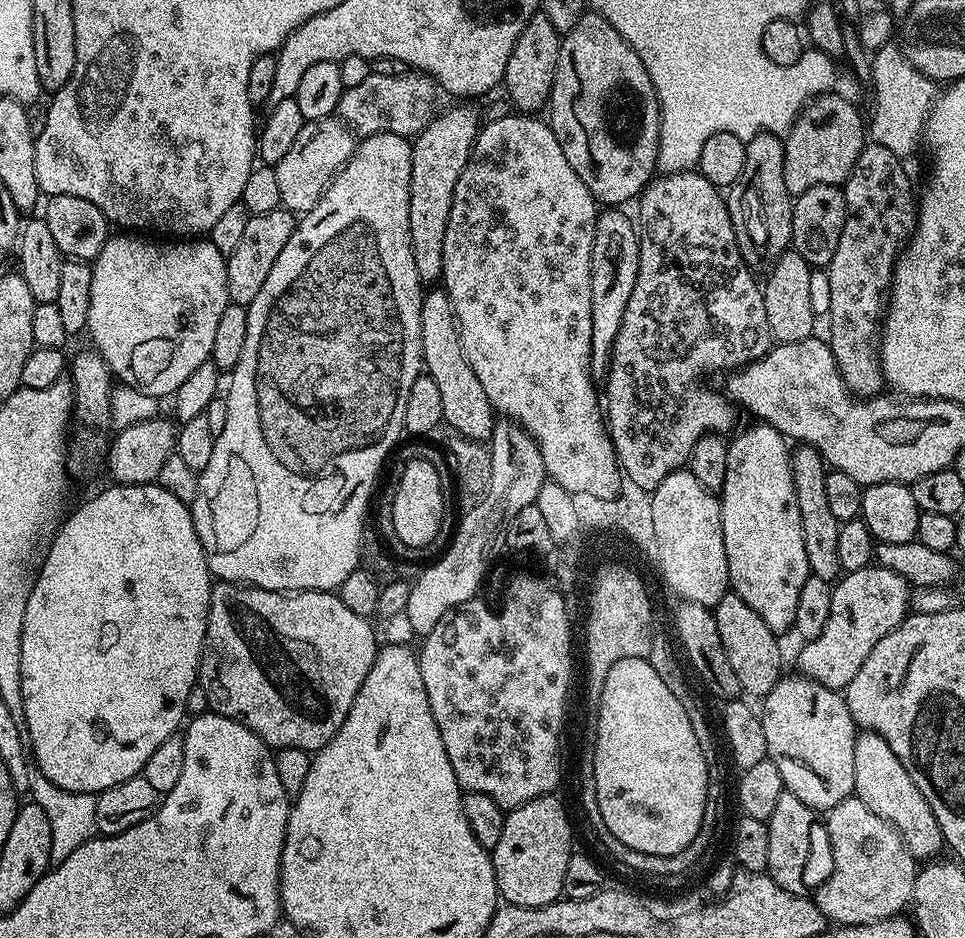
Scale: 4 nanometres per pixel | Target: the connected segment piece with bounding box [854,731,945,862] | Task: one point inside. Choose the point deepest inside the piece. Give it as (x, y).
(881, 782)

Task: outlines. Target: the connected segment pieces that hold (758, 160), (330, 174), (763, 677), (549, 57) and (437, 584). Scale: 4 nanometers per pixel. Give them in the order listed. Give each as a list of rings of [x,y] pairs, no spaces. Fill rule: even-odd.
[[[760,132],[750,138],[744,146],[746,166],[742,170],[740,183],[733,184],[727,193],[728,212],[732,216],[732,225],[743,229],[748,208],[744,205],[744,187],[749,184],[756,191],[756,200],[760,203],[760,220],[764,223],[764,252],[769,258],[781,256],[789,251],[792,243],[792,201],[793,196],[786,190],[784,173],[784,141],[777,133]]]
[[[335,115],[327,116],[324,120],[305,120],[289,152],[282,162],[274,166],[278,174],[278,190],[282,193],[281,205],[293,214],[309,212],[320,201],[333,178],[346,166],[356,151],[357,143],[352,129]]]
[[[731,590],[716,603],[714,611],[718,622],[718,638],[722,638],[722,650],[738,678],[741,693],[745,697],[767,696],[782,675],[777,633],[772,632],[758,613],[751,606],[746,606],[746,602],[742,602],[742,598],[738,598]]]
[[[536,11],[526,22],[522,34],[518,34],[518,42],[514,42],[514,50],[510,50],[510,62],[506,62],[506,74],[502,81],[503,91],[508,91],[508,96],[512,99],[512,104],[517,113],[536,114],[539,108],[549,103],[554,86],[554,74],[558,70],[558,54],[560,53],[560,42],[562,36],[550,26],[550,18],[546,18],[541,11]]]
[[[507,418],[497,419],[492,428],[492,438],[487,445],[490,458],[490,482],[485,496],[469,512],[459,518],[456,537],[444,552],[441,560],[436,560],[417,580],[411,581],[409,601],[404,613],[410,618],[417,637],[423,638],[438,626],[438,618],[462,602],[471,600],[481,591],[480,583],[492,564],[496,547],[501,547],[504,527],[522,510],[522,506],[535,504],[541,486],[546,482],[542,454],[536,440],[521,424]]]

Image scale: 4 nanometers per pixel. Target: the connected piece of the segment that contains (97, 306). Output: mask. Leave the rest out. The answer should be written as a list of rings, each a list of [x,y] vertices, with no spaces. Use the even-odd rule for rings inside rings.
[[[112,234],[102,246],[102,250],[91,261],[92,277],[90,278],[90,314],[88,315],[87,335],[92,335],[91,347],[100,353],[100,357],[106,362],[106,366],[112,372],[113,377],[120,384],[134,387],[143,394],[164,398],[171,397],[198,370],[198,366],[209,363],[214,350],[214,334],[218,330],[218,322],[222,318],[222,310],[230,303],[228,298],[228,266],[226,258],[214,246],[208,238],[184,238],[179,242],[160,242],[164,244],[151,244],[151,239],[141,238],[136,234]]]

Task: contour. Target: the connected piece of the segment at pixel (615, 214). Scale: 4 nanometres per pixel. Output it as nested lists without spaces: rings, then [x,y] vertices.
[[[619,207],[601,211],[594,226],[594,250],[590,262],[590,366],[593,381],[600,382],[608,375],[614,338],[622,326],[622,314],[626,314],[626,302],[634,290],[640,265],[638,228]]]

